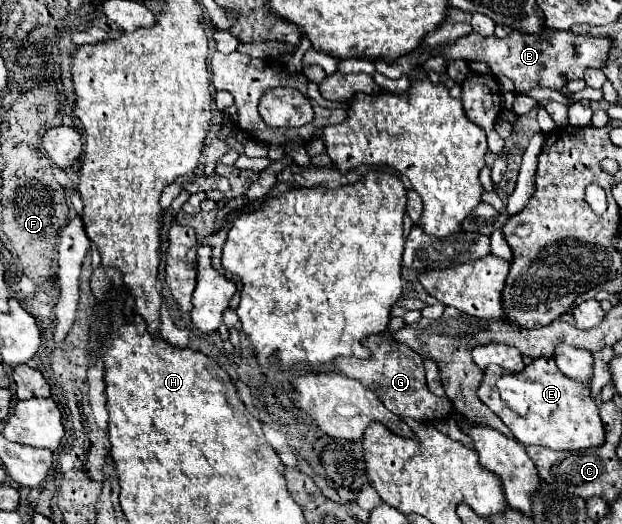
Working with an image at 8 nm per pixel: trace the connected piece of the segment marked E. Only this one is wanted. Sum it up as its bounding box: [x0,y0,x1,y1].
[479,358,605,450]

